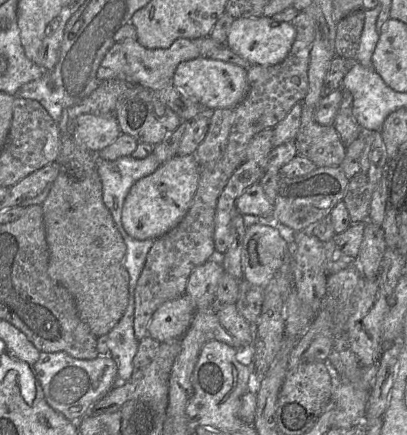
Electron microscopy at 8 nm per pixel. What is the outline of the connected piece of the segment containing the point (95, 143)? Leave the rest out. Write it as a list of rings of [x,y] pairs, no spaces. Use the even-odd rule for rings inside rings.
[[[82,114],[74,120],[74,140],[93,153],[107,148],[121,134],[114,114]]]

